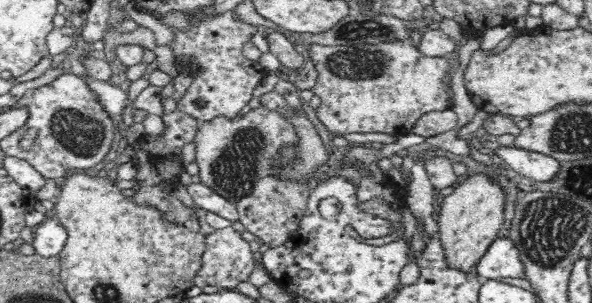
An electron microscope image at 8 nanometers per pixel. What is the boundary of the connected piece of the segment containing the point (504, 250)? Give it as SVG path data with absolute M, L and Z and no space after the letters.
M496 239L475 266L476 275L482 281L525 275L524 264L510 239Z

